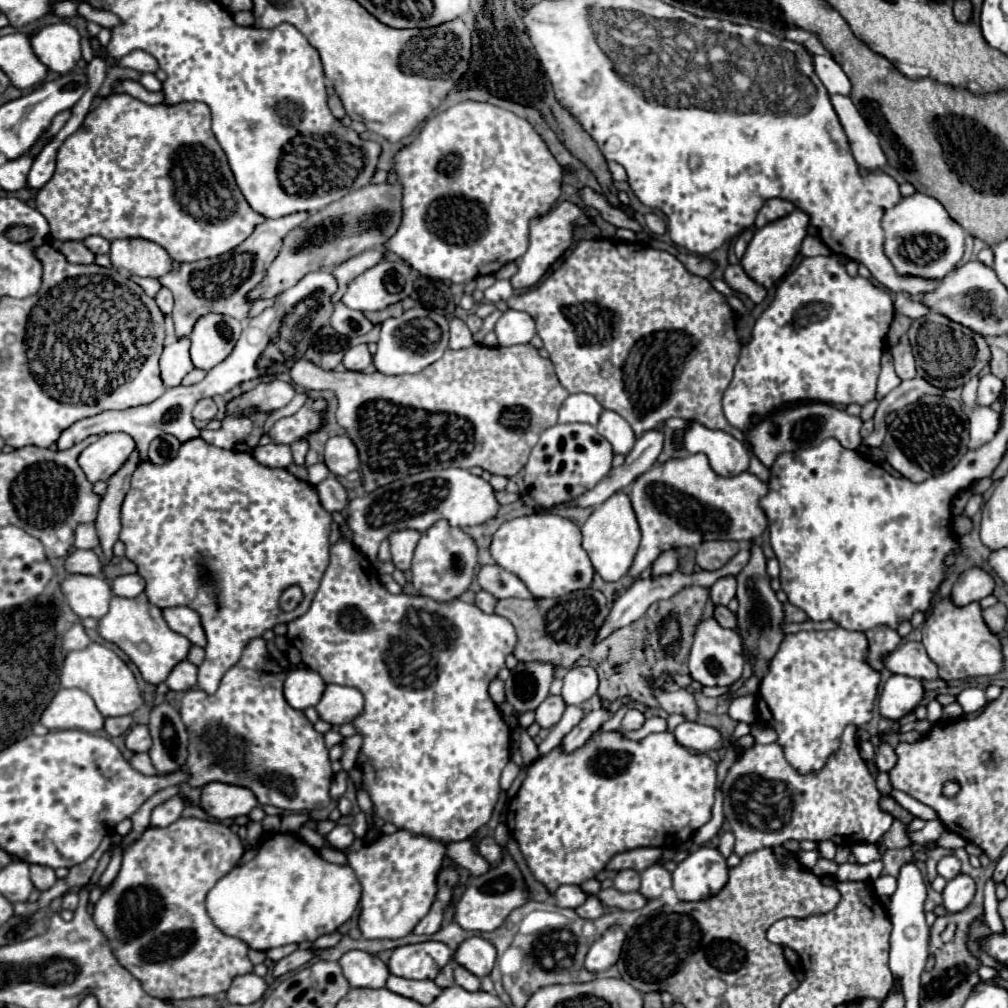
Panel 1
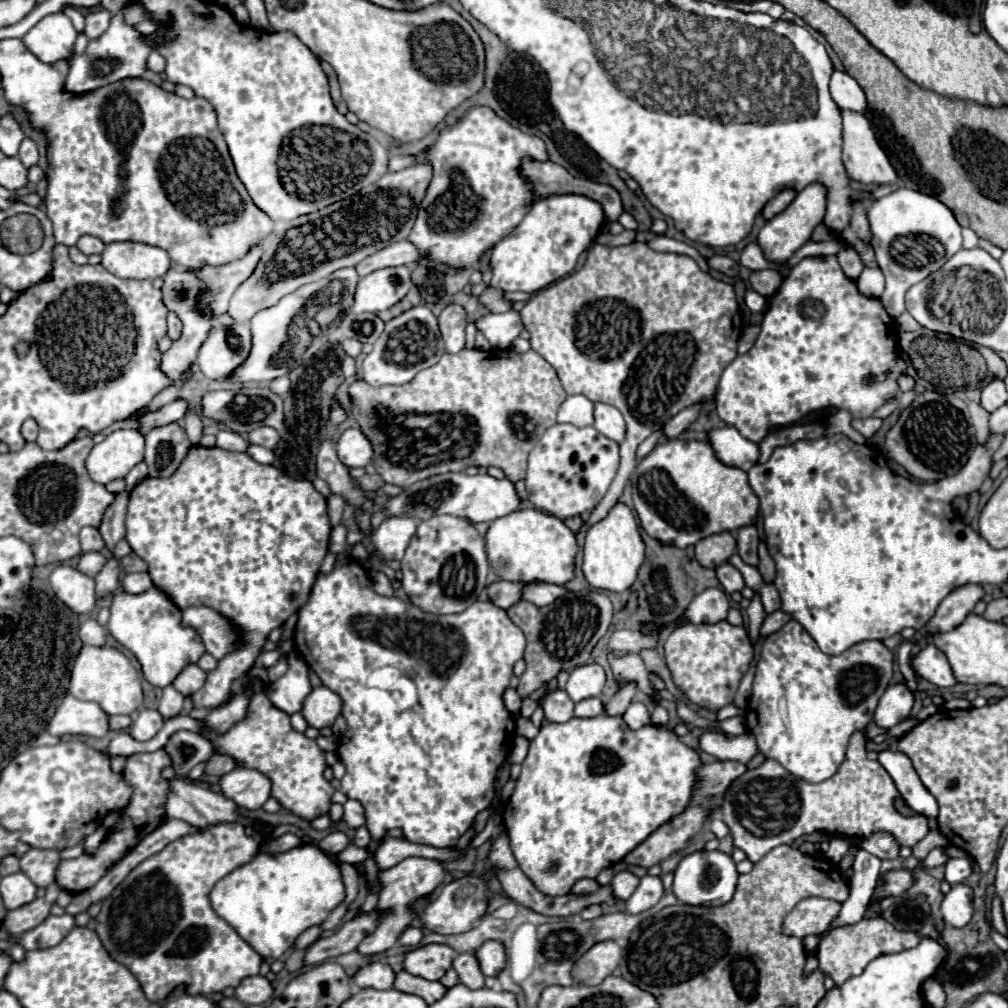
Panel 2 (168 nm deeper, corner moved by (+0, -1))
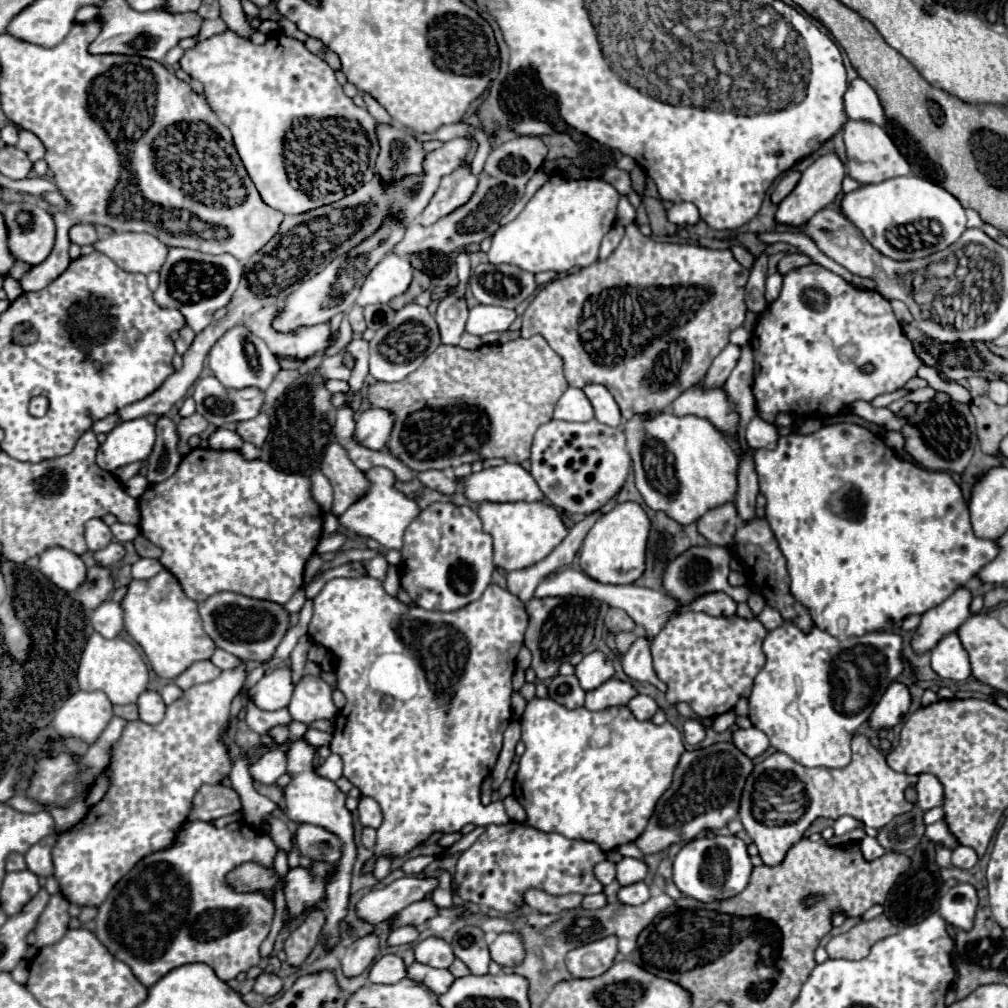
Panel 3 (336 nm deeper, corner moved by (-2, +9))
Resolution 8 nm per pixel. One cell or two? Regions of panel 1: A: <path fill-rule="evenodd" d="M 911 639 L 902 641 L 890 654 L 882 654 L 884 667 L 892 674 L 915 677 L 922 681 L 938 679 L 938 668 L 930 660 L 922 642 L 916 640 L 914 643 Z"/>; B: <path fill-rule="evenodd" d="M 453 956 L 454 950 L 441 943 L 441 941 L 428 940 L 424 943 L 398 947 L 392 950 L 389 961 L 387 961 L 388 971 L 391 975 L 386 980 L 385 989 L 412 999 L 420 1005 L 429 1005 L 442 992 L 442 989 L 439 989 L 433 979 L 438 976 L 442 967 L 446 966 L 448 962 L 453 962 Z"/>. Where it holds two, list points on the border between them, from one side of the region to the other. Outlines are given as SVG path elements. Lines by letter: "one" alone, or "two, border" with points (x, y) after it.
A: one
B: two, border (391, 975), (396, 974), (405, 978), (432, 980)

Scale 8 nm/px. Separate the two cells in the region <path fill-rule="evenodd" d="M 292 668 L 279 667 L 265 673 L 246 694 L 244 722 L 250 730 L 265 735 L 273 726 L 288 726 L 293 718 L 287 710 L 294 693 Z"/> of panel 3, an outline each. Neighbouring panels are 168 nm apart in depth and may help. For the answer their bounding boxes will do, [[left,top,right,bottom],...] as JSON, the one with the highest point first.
[[246,667,294,711],[243,697,293,736]]

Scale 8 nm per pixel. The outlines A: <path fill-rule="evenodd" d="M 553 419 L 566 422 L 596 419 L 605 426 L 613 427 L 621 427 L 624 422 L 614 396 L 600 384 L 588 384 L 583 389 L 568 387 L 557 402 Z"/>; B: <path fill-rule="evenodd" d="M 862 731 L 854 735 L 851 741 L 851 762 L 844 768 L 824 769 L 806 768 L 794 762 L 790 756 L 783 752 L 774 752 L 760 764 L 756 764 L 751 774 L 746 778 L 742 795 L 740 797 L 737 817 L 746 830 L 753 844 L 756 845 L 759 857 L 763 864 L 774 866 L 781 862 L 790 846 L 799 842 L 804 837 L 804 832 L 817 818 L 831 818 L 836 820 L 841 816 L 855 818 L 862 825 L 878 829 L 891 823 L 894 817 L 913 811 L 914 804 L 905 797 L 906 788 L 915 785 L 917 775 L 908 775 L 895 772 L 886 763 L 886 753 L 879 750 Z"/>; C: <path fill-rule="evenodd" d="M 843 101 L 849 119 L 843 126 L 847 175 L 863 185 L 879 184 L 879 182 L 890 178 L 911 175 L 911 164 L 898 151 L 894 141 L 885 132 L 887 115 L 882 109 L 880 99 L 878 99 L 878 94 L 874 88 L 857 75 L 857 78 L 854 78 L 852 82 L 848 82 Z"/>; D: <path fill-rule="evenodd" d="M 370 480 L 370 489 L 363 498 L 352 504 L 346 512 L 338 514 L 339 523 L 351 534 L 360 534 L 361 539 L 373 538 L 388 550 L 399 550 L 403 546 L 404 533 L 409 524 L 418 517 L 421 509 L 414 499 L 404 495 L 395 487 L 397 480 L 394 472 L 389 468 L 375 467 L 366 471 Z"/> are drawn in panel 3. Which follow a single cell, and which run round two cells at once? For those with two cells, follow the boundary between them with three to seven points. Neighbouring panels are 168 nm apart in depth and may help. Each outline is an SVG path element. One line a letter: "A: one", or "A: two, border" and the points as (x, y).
A: two, border (583, 388), (583, 393), (591, 403), (595, 418)
B: one
C: two, border (849, 119), (867, 119), (883, 128)
D: one

